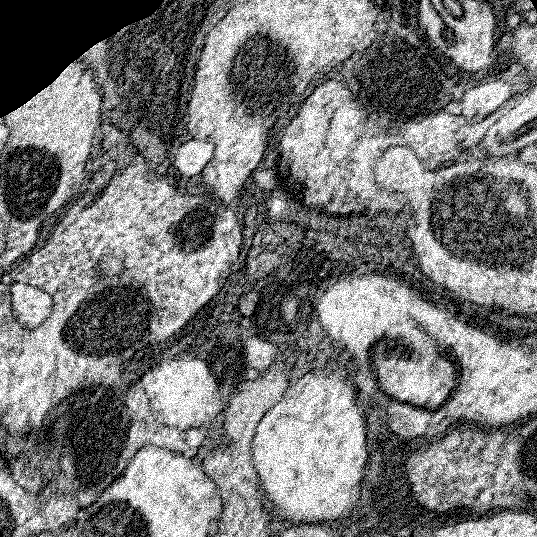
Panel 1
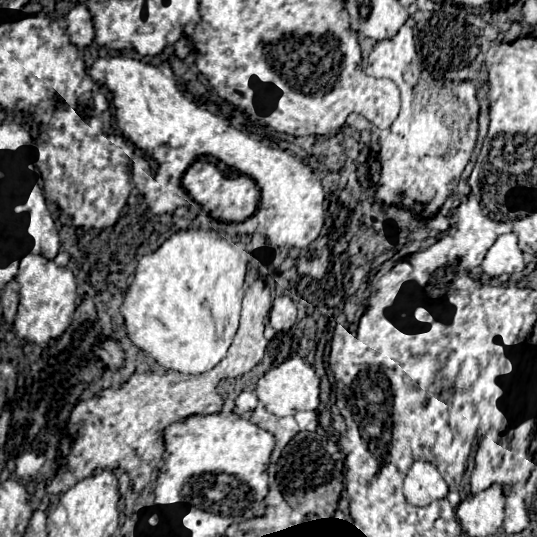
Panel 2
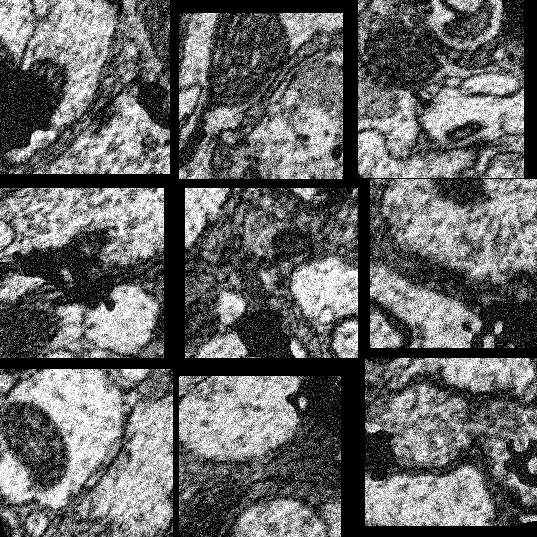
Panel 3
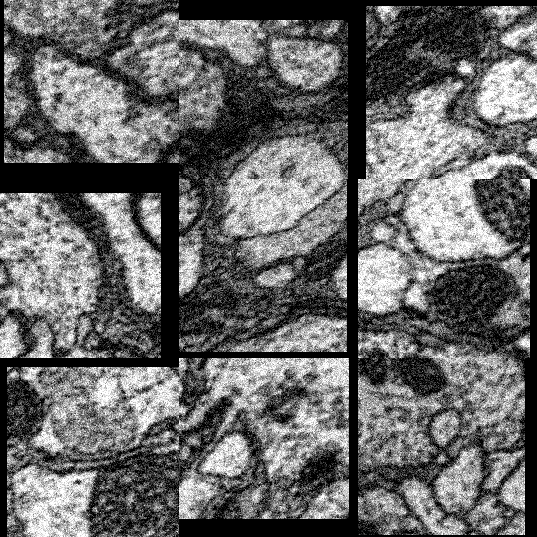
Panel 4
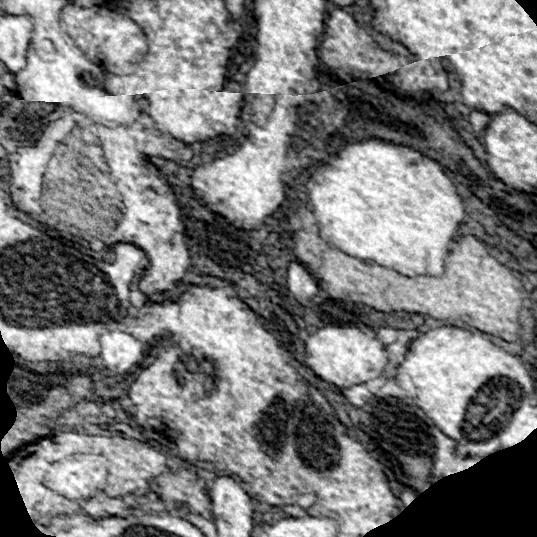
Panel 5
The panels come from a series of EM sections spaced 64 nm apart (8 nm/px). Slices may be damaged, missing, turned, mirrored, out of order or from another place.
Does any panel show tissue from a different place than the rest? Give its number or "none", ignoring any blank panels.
none

